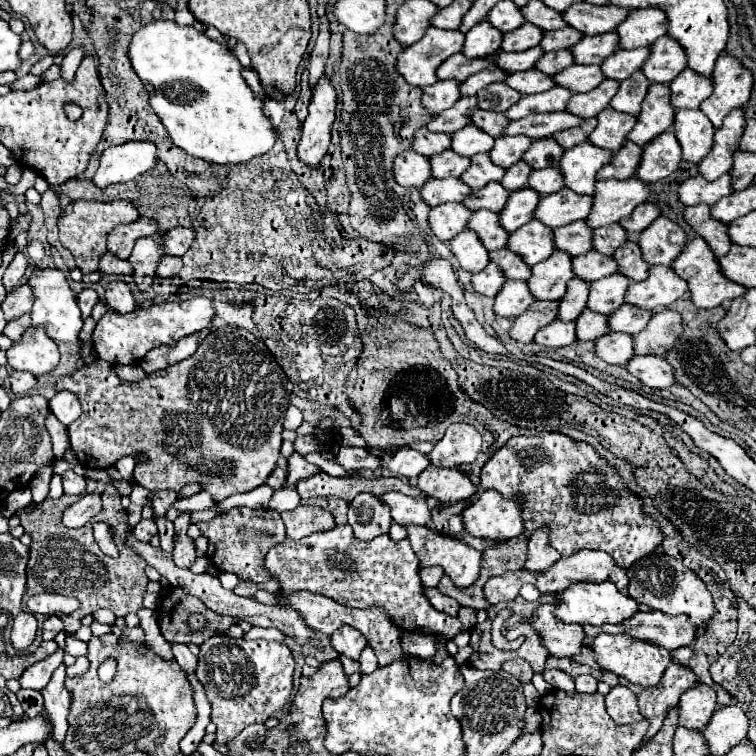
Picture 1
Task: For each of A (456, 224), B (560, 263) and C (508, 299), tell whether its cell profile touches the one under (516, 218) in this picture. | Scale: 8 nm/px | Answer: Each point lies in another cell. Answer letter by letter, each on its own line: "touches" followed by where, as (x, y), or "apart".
A: apart
B: apart
C: apart

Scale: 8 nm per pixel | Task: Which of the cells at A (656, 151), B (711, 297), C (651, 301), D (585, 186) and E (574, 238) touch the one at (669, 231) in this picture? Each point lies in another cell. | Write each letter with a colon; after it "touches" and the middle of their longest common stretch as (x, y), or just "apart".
A: apart
B: touches (679, 254)
C: touches (660, 264)
D: apart
E: apart

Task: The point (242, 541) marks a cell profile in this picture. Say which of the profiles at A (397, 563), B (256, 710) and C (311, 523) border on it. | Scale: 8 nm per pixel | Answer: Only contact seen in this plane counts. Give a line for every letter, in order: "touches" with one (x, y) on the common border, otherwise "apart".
A: touches (266, 554)
B: apart
C: touches (283, 525)

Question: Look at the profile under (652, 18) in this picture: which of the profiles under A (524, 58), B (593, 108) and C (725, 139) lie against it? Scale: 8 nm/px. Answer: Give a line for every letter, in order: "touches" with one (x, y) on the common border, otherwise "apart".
A: apart
B: apart
C: apart

